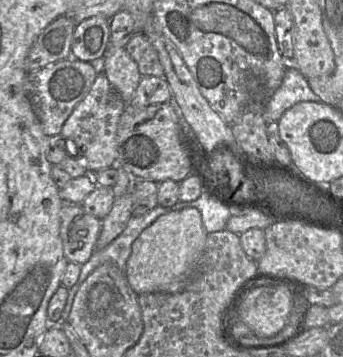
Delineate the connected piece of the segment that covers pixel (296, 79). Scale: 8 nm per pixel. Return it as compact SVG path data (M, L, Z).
M289 64L281 86L266 104L263 118L267 124L277 122L287 109L302 101L321 102L321 99L311 90L301 72Z

